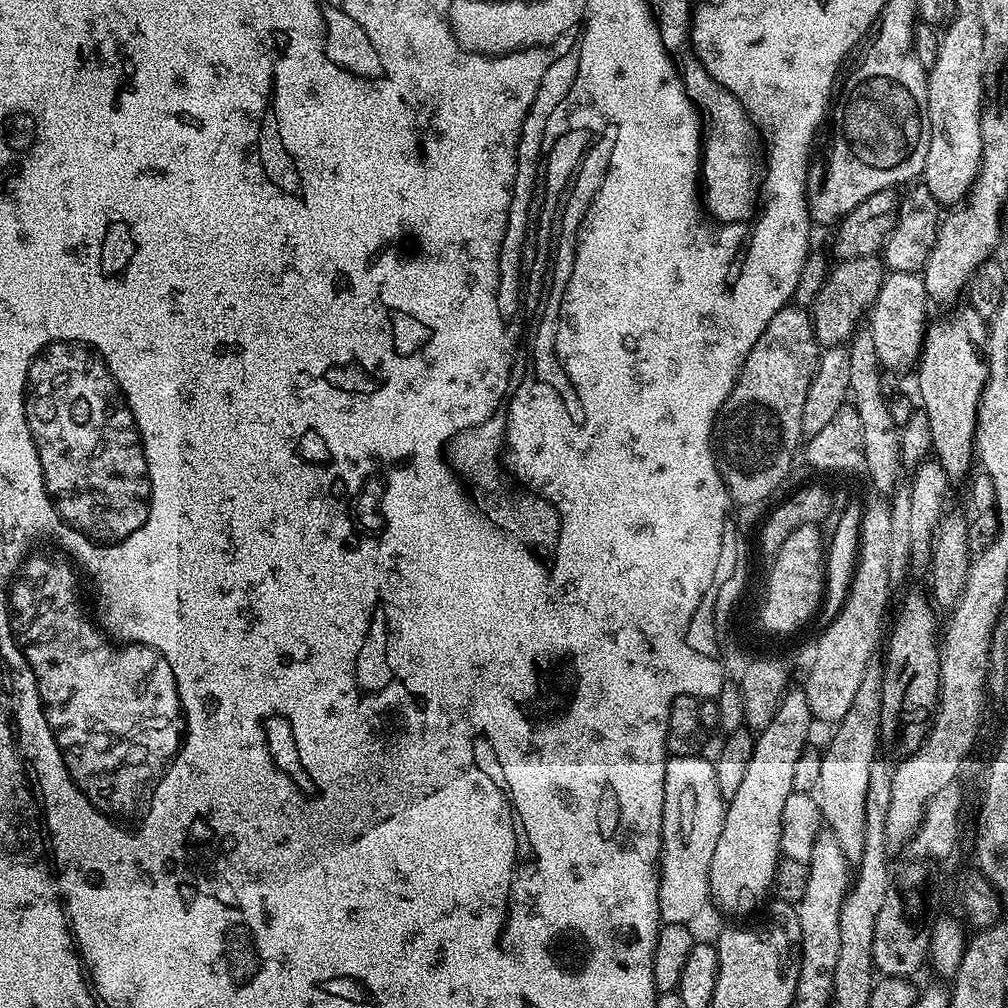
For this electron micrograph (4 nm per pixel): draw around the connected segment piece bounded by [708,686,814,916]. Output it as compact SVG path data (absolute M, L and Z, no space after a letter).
M803 687L794 688L785 691L781 696L779 704L776 705L776 712L772 715L770 726L763 728L755 737L754 754L750 758L750 766L746 769L742 783L738 785L738 794L734 794L734 798L727 801L724 809L722 834L718 838L718 846L714 849L714 859L710 862L708 895L711 903L717 904L728 916L744 916L769 899L776 867L782 858L780 851L782 808L786 798L793 792L794 766L798 762L798 754L802 754L802 750L809 747L808 731L814 727Z

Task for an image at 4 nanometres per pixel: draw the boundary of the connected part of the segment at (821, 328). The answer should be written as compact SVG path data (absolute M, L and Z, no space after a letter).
M876 256L840 260L837 265L837 268L835 265L829 271L822 290L818 290L818 298L814 298L810 305L812 329L821 349L839 348L851 341L852 334L858 327L856 319L871 309L886 275L885 265Z

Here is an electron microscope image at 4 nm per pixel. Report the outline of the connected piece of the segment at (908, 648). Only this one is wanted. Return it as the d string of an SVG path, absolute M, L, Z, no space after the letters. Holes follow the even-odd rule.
M912 592L904 602L900 613L896 616L896 625L892 628L892 637L888 640L886 660L896 664L898 670L912 676L912 684L906 694L904 710L906 724L880 724L882 744L896 755L896 758L912 756L927 738L929 725L936 710L936 700L940 697L940 642L938 639L937 609L927 595ZM925 596L925 597L924 597Z

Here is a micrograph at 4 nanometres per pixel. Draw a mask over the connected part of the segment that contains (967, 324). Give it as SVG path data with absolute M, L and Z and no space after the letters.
M971 310L956 312L945 321L935 320L927 325L924 347L918 361L918 404L930 422L934 458L939 461L942 470L946 470L949 481L956 482L973 471L972 464L974 468L976 411L980 405L980 392L988 377L988 361L981 345L979 348L972 336L979 332L981 335L986 324Z

